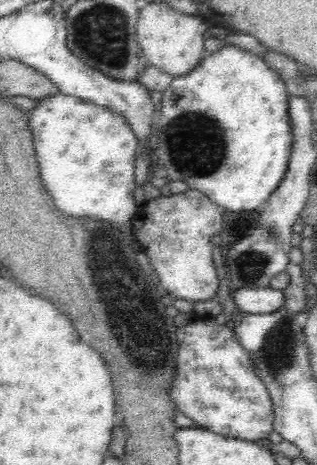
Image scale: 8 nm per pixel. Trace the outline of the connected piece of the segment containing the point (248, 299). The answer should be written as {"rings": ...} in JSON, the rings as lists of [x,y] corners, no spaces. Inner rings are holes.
{"rings":[[[270,287],[239,288],[232,290],[231,296],[238,309],[246,314],[272,313],[284,305],[283,291]]]}

